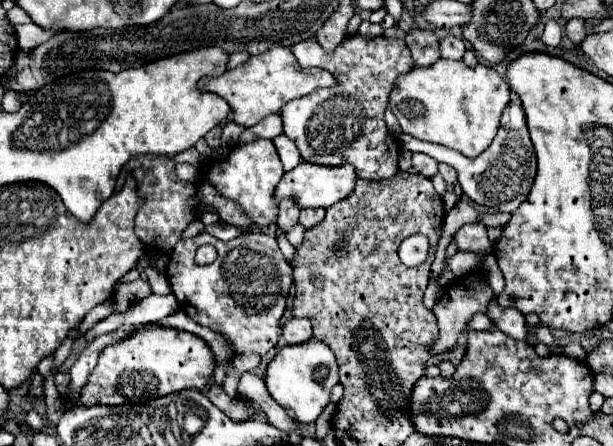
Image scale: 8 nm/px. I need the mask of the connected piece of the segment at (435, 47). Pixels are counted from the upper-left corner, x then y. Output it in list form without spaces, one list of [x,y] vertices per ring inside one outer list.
[[[415,27],[407,33],[405,43],[417,67],[429,67],[439,59],[439,39],[435,37],[433,31]]]

